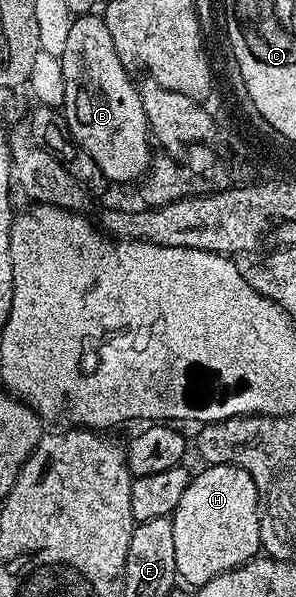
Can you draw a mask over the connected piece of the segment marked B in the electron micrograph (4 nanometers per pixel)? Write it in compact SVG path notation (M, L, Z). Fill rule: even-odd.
M77 16L66 39L66 51L62 51L59 59L62 79L66 79L62 112L73 139L100 168L99 176L103 180L112 183L117 177L120 181L139 182L154 160L148 120L146 111L142 111L137 82L128 78L131 77L129 70L125 69L122 59L118 59L114 39L110 39L103 16Z

